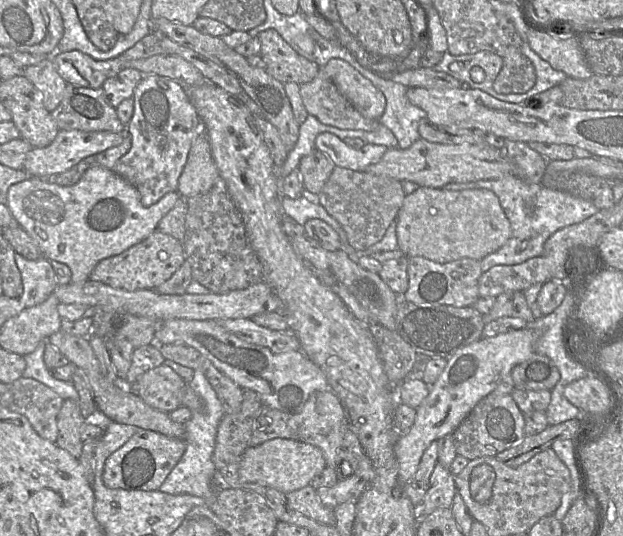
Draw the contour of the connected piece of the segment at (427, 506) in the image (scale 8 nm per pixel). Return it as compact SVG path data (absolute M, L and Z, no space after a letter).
M437 462L430 476L429 488L419 505L420 518L438 508L451 508L456 492L454 475L449 468Z

